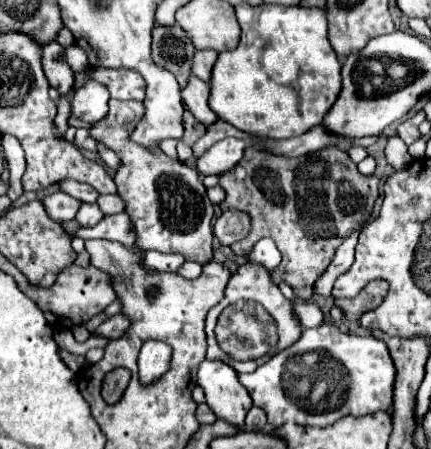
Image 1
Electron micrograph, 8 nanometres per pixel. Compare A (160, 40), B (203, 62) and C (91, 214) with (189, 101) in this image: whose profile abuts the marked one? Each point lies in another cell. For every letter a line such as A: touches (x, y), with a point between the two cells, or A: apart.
A: touches (186, 82)
B: touches (199, 78)
C: apart

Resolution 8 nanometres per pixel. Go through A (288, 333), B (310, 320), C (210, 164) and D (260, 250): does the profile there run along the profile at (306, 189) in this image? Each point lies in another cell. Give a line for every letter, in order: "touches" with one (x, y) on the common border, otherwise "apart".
A: touches (272, 279)
B: touches (304, 300)
C: touches (242, 155)
D: touches (279, 253)

